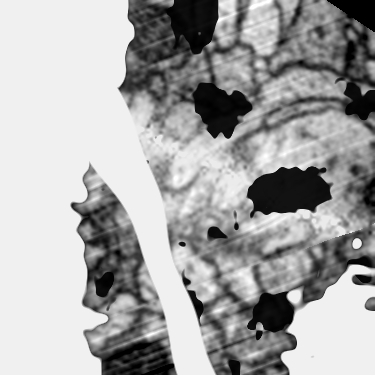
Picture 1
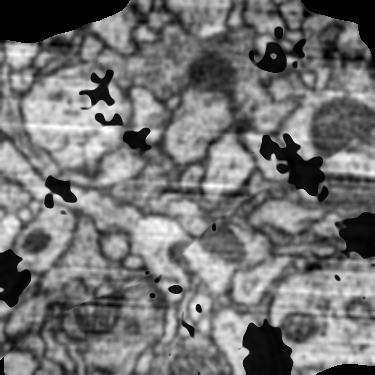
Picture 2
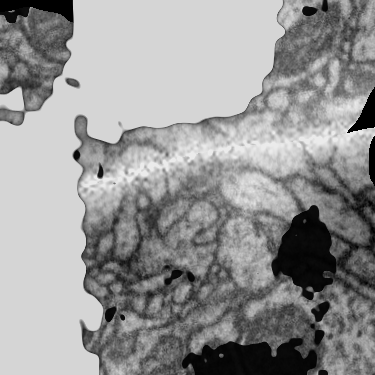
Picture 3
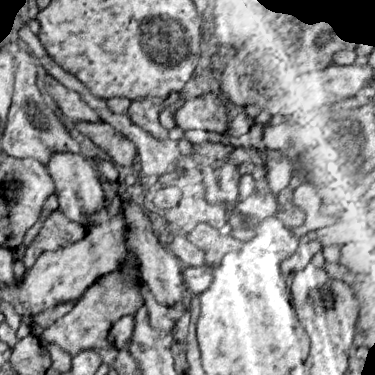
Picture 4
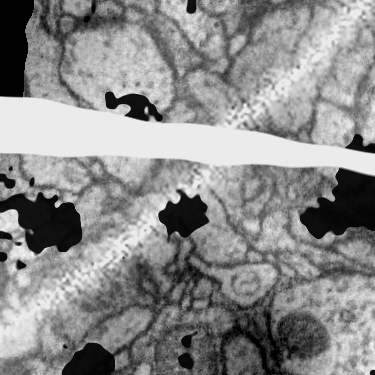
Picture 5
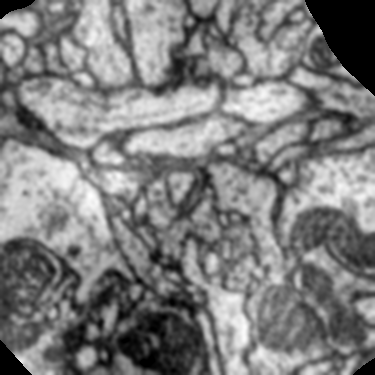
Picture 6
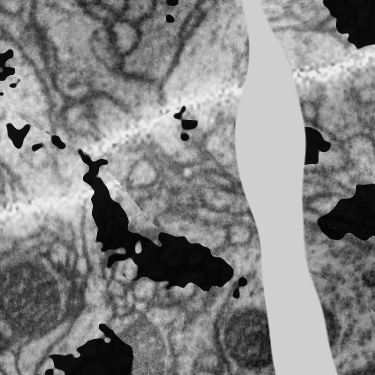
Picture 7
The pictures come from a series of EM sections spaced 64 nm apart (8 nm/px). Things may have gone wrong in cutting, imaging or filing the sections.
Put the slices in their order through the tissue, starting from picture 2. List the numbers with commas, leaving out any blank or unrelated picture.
2, 1, 5, 4, 7, 6, 3

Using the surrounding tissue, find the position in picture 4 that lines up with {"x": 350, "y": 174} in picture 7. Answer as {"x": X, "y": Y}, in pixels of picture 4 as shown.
{"x": 38, "y": 122}

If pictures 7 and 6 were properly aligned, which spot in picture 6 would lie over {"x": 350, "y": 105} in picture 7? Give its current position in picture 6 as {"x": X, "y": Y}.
{"x": 260, "y": 48}

